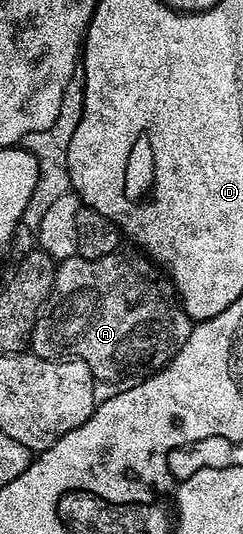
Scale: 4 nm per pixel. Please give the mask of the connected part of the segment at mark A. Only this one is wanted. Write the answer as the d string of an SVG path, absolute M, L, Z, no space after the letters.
M121 249L110 253L106 257L98 257L97 259L83 259L81 255L77 254L68 260L62 260L58 263L54 285L50 289L48 300L44 302L44 307L41 309L40 315L37 317L36 324L34 325L34 333L32 334L32 342L30 344L31 354L43 359L63 359L65 357L80 359L90 369L93 379L99 381L101 384L120 383L116 385L124 385L129 381L139 381L153 375L155 371L162 370L176 356L178 349L182 349L182 345L186 345L186 337L190 337L194 326L193 320L188 318L188 314L181 307L180 300L167 274L157 264L153 263L151 259L137 253L135 250L132 251Z

